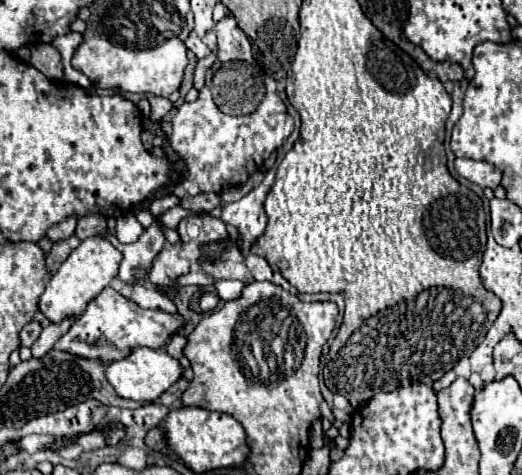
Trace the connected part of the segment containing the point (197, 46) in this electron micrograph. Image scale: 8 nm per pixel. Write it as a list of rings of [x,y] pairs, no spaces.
[[[191,31],[191,35],[187,37],[185,45],[187,45],[187,49],[191,49],[191,51],[197,55],[197,59],[203,59],[203,57],[207,57],[207,53],[211,53],[209,47],[207,47],[199,37],[197,37],[195,31]]]

